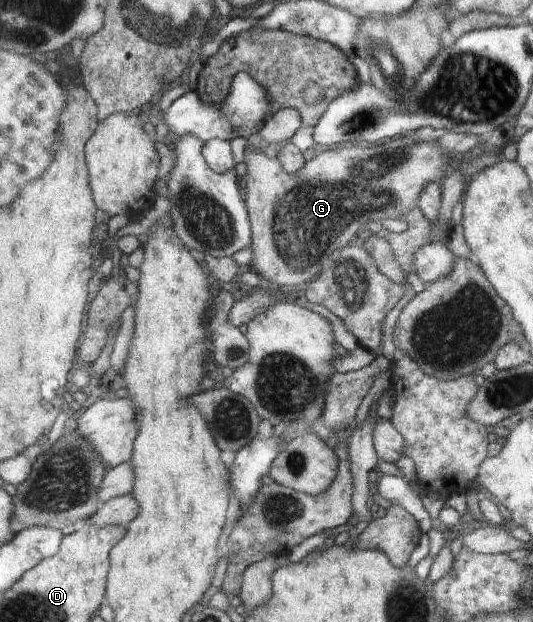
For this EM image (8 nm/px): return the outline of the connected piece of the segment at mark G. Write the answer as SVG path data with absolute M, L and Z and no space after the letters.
M412 133L407 135L394 137L382 142L382 146L374 145L366 141L358 141L353 143L342 144L338 149L330 149L316 153L313 159L305 162L305 165L294 174L290 174L284 170L281 162L276 158L276 154L272 151L261 151L257 148L251 148L245 151L245 159L247 166L246 190L247 190L247 207L251 216L253 230L253 263L251 268L260 276L266 278L272 283L272 287L290 289L292 286L298 286L302 282L312 282L318 275L324 274L326 265L329 264L335 254L346 245L356 242L356 236L359 228L368 221L382 221L387 218L402 218L403 214L410 212L412 207L416 206L419 200L420 191L424 185L430 181L440 181L444 176L449 164L456 159L450 155L445 155L442 149L438 147L434 141L418 143L415 142Z

